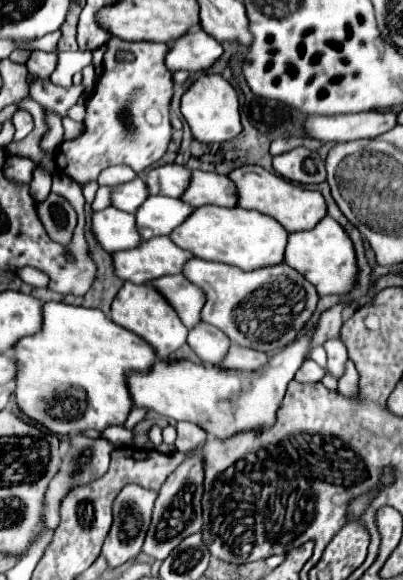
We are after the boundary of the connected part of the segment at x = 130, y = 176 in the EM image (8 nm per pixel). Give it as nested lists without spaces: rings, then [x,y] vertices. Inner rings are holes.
[[[112,166],[102,172],[102,186],[116,186],[134,180],[138,174],[128,166]]]

